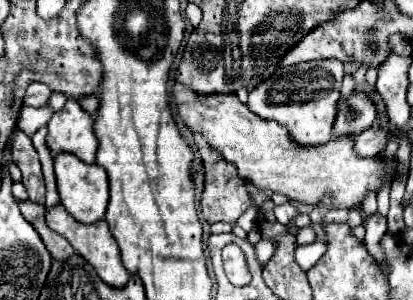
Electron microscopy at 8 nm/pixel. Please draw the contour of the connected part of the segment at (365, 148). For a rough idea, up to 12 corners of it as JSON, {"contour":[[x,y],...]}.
{"contour":[[367,128],[357,136],[361,156],[383,154],[389,130]]}

